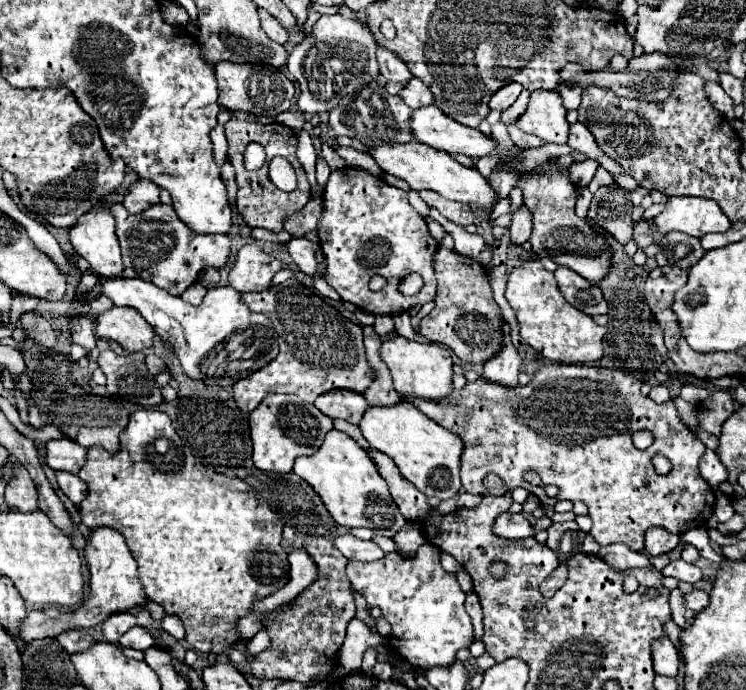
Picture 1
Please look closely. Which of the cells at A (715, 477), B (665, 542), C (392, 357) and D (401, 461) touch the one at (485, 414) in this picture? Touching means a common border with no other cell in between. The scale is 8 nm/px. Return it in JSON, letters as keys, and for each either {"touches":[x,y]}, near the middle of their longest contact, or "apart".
{"A":{"touches":[700,471]},"B":{"touches":[659,527]},"C":{"touches":[429,399]},"D":{"touches":[445,429]}}

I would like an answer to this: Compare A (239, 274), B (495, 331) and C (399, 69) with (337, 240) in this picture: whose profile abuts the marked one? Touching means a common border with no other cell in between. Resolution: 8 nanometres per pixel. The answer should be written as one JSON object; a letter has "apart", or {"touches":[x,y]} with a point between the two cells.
{"A":"apart","B":{"touches":[434,271]},"C":"apart"}

